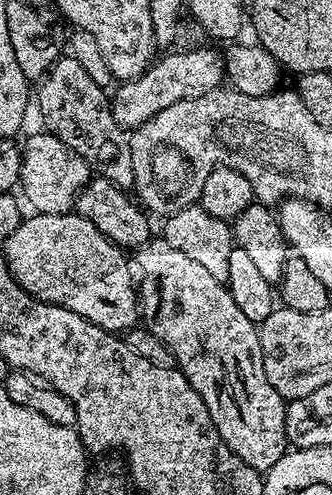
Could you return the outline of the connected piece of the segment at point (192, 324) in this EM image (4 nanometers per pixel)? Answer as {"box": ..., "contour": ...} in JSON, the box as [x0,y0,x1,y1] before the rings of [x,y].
{"box":[133,237,289,473],"contour":[[[155,237],[150,241],[142,244],[134,252],[133,263],[143,274],[143,280],[137,283],[137,295],[141,300],[141,323],[142,326],[147,326],[151,333],[151,339],[159,339],[167,346],[169,354],[173,360],[174,366],[182,373],[189,381],[189,385],[193,385],[193,389],[197,389],[197,397],[201,397],[201,401],[205,401],[205,409],[209,409],[209,417],[213,417],[213,425],[217,425],[217,433],[221,433],[221,441],[225,441],[225,445],[229,445],[231,452],[245,465],[249,465],[255,471],[265,473],[269,469],[273,469],[273,465],[277,465],[277,461],[281,461],[281,457],[287,454],[289,444],[287,442],[287,426],[285,425],[285,417],[287,416],[287,403],[279,395],[275,388],[271,391],[273,385],[270,384],[266,376],[265,365],[263,364],[262,343],[259,340],[259,327],[256,320],[250,319],[243,312],[243,308],[237,305],[237,301],[233,301],[231,289],[220,276],[209,273],[209,269],[205,269],[205,265],[201,265],[201,261],[193,261],[193,257],[181,253],[181,249],[173,249],[173,245],[164,243],[162,238]]]}

